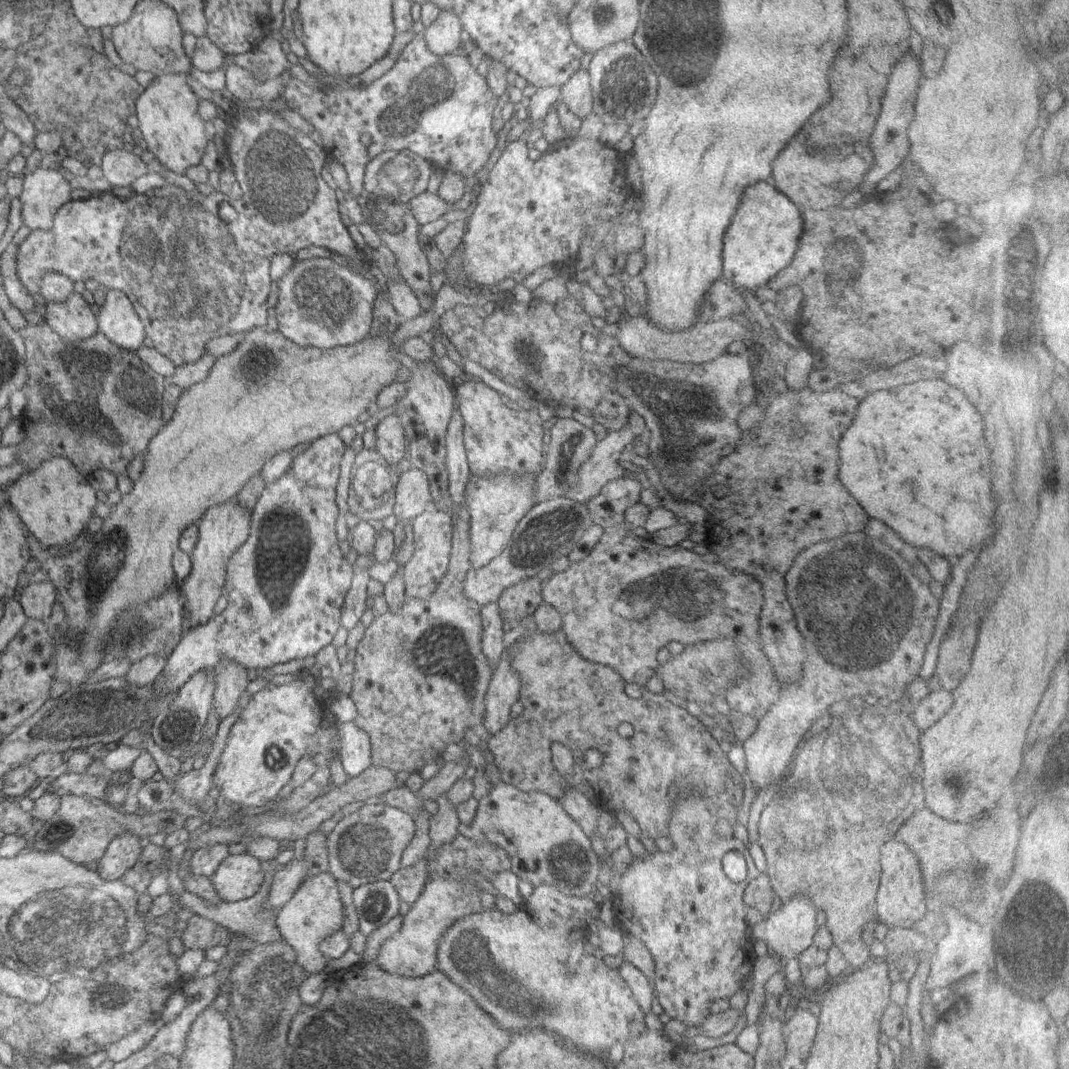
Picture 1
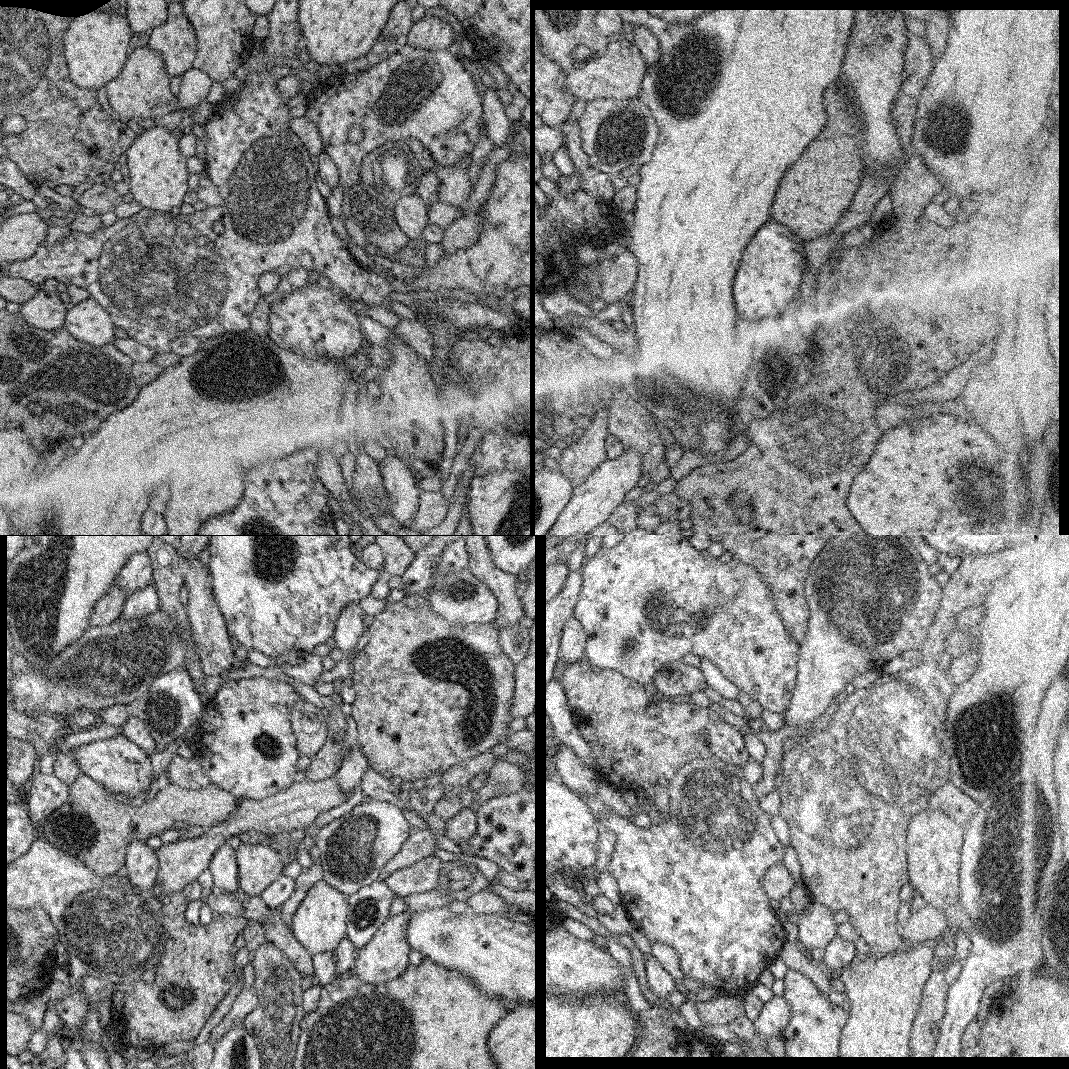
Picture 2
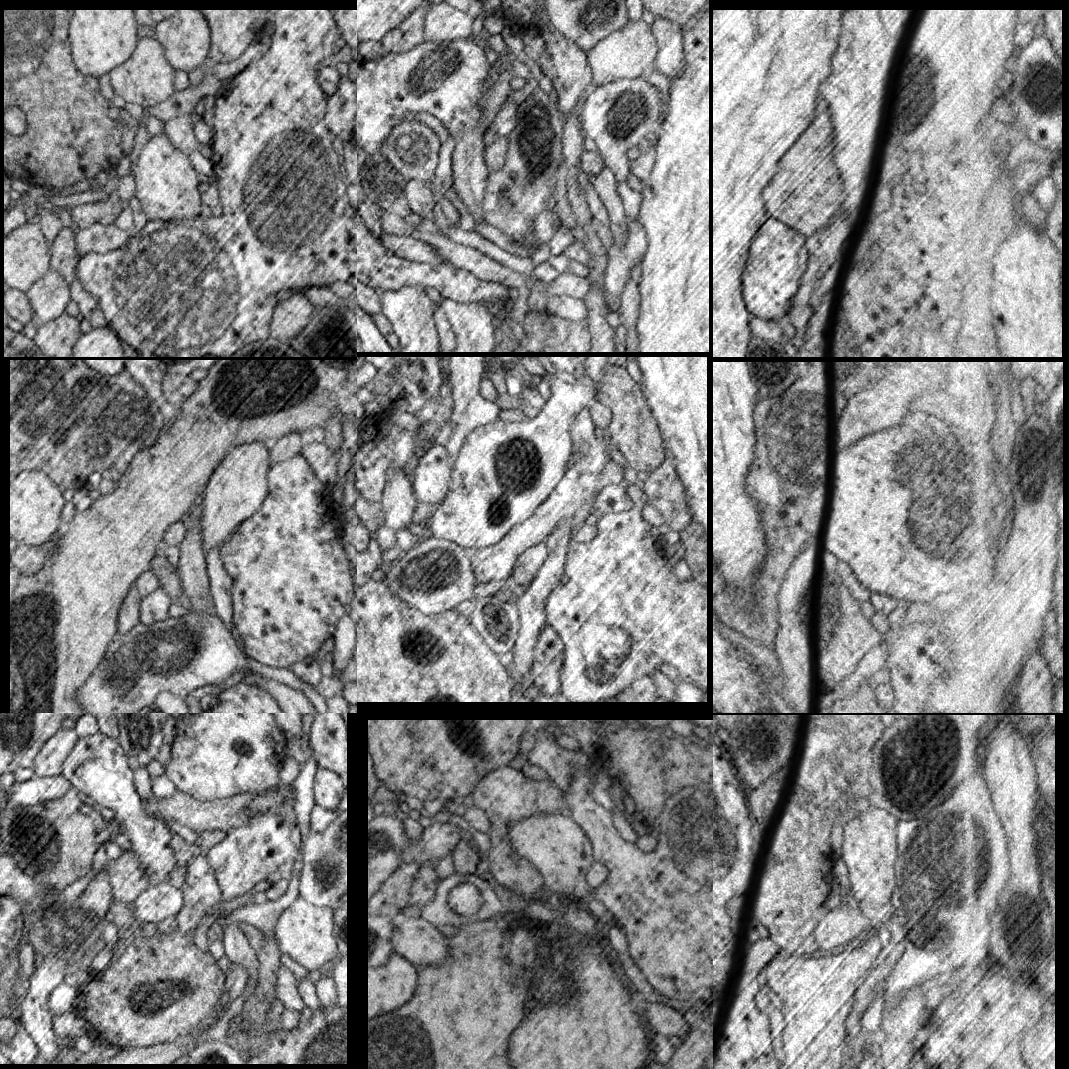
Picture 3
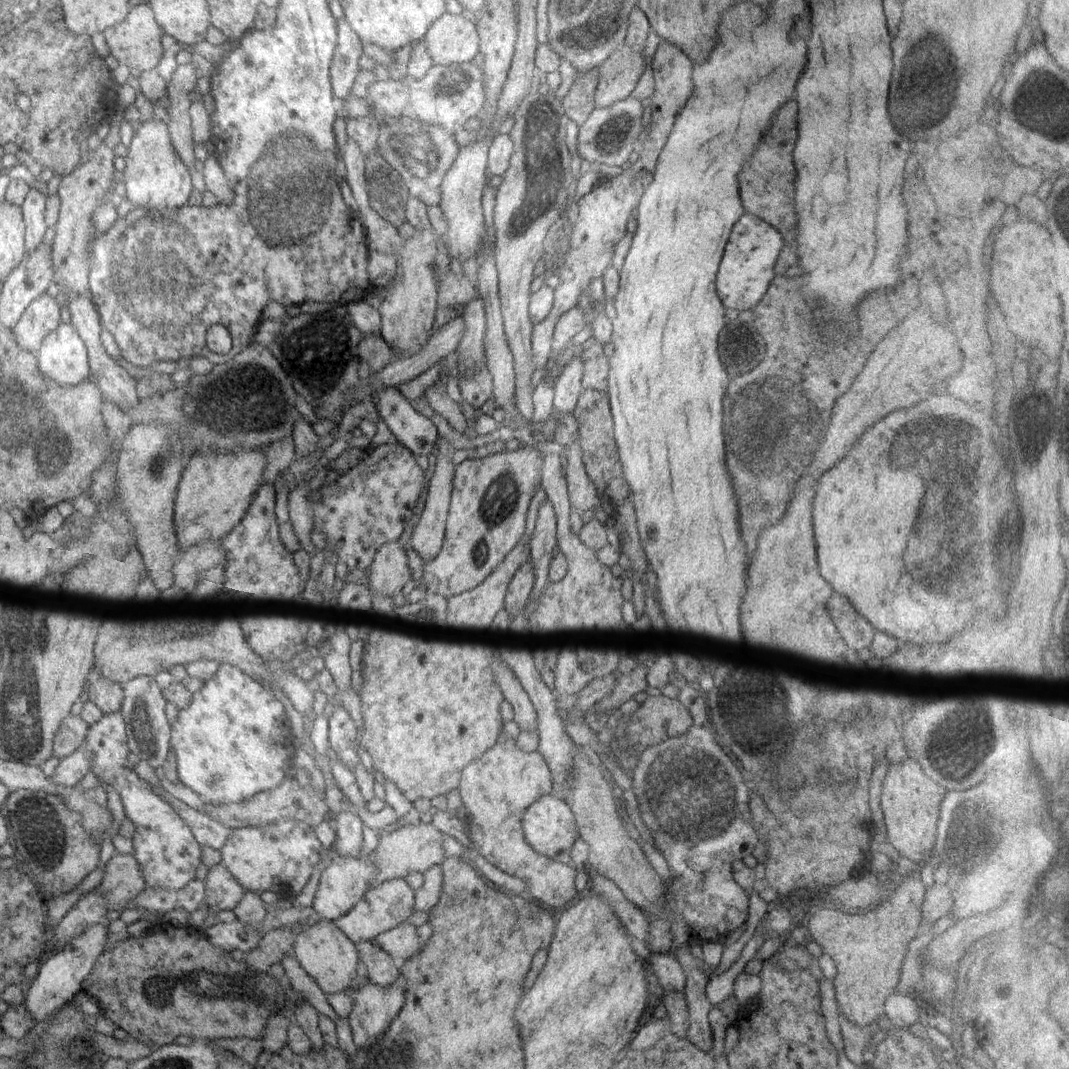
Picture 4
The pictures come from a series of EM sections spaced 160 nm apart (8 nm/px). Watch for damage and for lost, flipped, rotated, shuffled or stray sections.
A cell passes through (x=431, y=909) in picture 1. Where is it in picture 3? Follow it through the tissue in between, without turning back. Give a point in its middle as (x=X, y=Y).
(x=380, y=991)

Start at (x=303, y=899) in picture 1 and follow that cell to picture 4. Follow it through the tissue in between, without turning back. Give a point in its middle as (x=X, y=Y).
(x=324, y=954)

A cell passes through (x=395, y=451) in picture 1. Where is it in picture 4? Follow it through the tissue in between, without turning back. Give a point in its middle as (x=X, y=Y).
(x=388, y=573)

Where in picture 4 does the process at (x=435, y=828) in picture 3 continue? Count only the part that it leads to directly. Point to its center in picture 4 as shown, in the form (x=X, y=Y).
(x=417, y=848)

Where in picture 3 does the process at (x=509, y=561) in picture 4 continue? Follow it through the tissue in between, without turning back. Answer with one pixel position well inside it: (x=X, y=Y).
(x=492, y=564)

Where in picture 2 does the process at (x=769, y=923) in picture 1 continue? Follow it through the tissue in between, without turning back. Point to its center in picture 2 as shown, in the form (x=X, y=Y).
(x=818, y=927)

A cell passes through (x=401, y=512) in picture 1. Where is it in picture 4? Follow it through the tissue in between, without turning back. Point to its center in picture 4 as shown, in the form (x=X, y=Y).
(x=428, y=537)

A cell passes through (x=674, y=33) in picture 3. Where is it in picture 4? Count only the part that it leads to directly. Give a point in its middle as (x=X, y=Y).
(x=603, y=214)

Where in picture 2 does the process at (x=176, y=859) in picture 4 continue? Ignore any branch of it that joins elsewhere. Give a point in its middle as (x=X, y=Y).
(x=119, y=766)

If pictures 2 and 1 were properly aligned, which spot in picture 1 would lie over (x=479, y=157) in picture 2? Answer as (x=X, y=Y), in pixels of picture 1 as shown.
(x=476, y=153)

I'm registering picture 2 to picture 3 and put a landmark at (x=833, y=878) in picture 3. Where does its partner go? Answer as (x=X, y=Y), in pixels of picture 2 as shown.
(x=896, y=865)

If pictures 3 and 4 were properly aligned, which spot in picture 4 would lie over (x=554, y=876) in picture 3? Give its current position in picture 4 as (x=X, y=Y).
(x=552, y=856)

